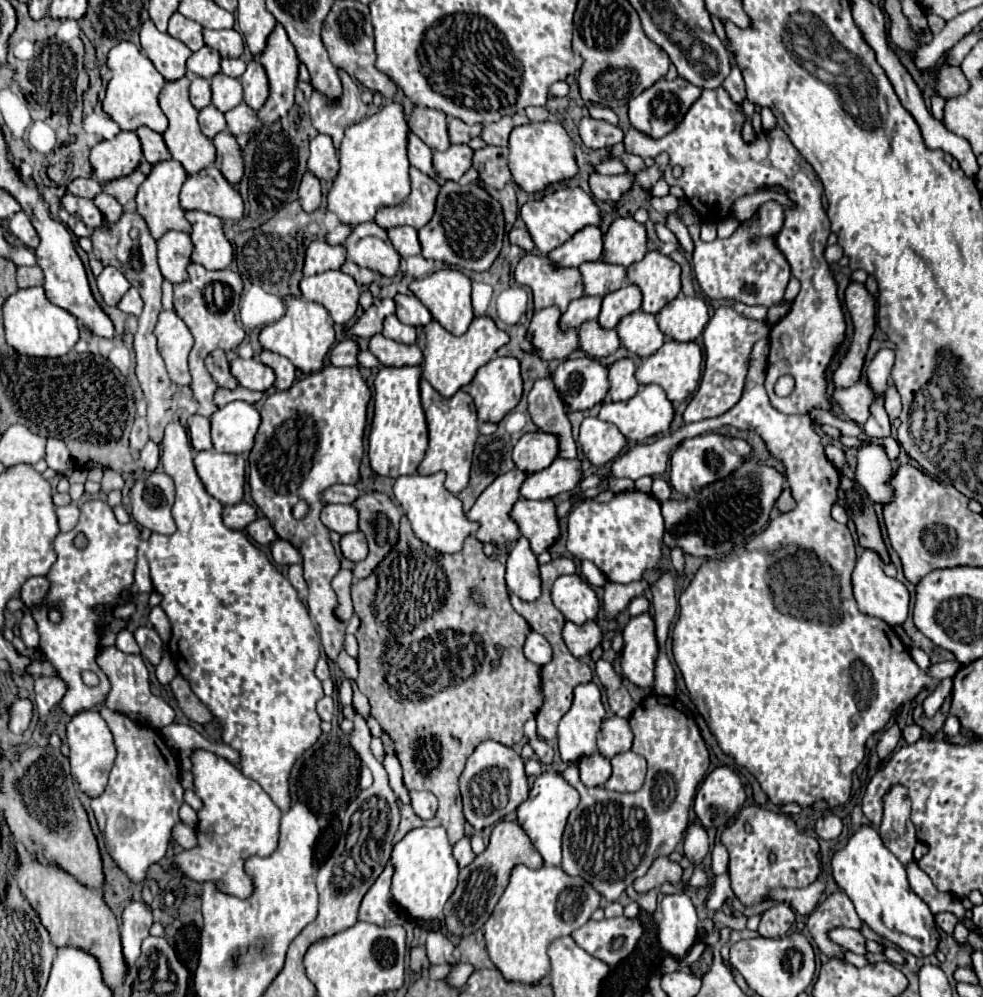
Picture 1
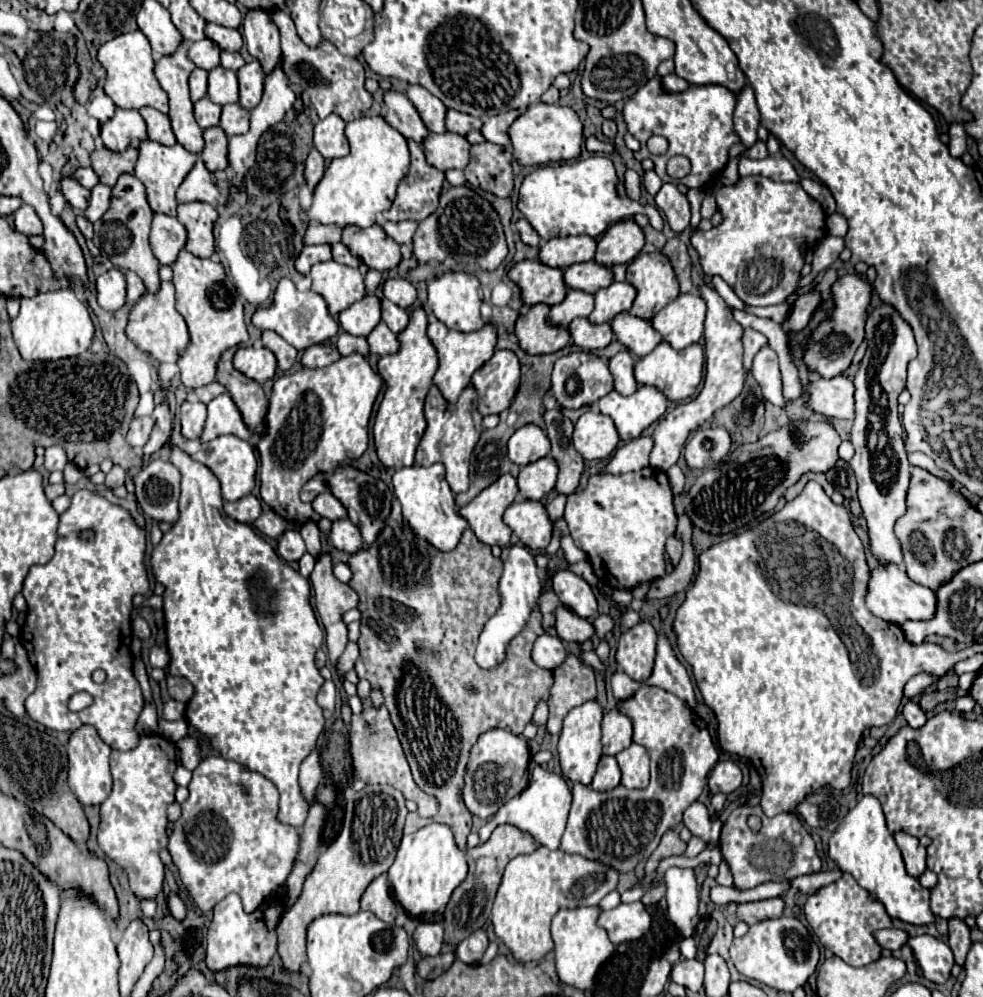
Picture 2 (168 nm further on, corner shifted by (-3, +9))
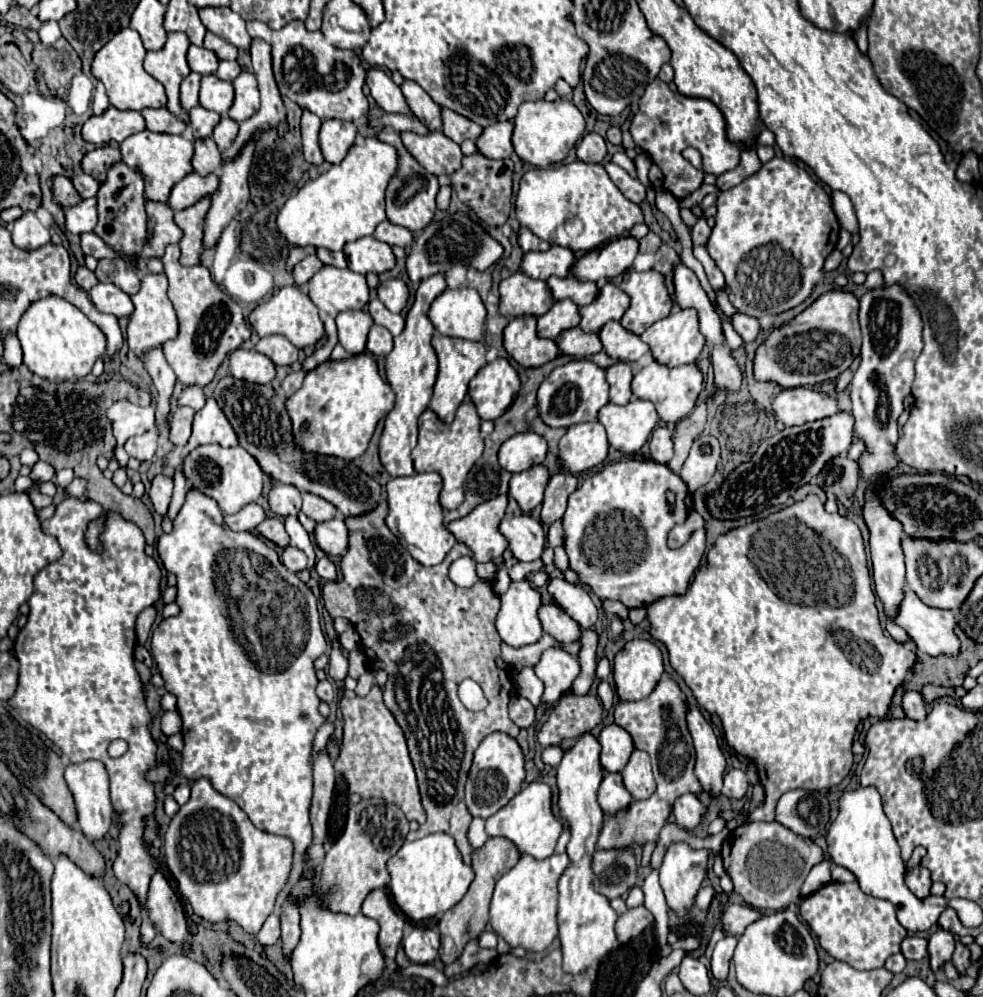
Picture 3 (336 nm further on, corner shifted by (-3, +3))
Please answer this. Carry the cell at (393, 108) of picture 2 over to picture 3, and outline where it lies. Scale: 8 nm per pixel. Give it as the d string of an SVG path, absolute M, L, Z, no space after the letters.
M370 69L366 83L370 87L370 93L380 109L386 113L398 113L398 115L412 115L400 87L390 79L390 75L382 69Z

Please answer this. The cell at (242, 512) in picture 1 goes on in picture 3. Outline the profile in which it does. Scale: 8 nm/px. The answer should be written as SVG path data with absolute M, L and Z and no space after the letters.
M248 503L234 515L224 515L224 521L232 531L254 531L264 519L264 509L258 503Z

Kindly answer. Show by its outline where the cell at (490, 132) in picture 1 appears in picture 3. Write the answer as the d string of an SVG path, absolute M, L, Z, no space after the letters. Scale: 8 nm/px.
M502 121L502 123L494 123L490 127L484 129L484 133L476 139L478 151L490 159L506 159L514 153L512 147L512 129L514 125L510 121Z

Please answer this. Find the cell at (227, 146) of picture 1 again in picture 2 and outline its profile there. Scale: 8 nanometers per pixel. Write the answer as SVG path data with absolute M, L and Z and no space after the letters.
M220 127L204 129L204 149L202 161L208 171L218 171L228 167L228 137Z

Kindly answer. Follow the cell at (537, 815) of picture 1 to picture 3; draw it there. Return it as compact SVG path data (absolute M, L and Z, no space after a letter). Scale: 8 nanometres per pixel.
M532 781L528 783L506 807L502 807L498 813L486 819L486 833L502 835L516 843L520 853L532 855L536 859L546 859L554 853L556 841L562 833L562 823L552 811L552 789L544 781Z

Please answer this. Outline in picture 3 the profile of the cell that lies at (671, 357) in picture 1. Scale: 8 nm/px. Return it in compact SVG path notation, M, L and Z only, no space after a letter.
M652 361L644 369L640 369L632 379L632 393L640 399L652 401L656 405L658 415L666 423L678 423L680 419L688 417L696 407L696 399L698 399L700 391L702 391L702 371L696 363L668 367L668 365L662 365L658 361Z

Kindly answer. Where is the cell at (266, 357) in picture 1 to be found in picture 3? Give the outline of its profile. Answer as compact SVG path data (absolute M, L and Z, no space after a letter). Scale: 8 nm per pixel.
M282 335L262 337L254 349L258 353L270 357L274 361L274 365L292 365L298 361L298 349Z

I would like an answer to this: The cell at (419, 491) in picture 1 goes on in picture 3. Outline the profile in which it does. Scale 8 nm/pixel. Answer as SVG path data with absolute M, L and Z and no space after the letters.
M416 473L410 477L394 477L388 481L388 527L400 537L400 542L418 563L438 565L450 553L456 543L456 537L444 525L444 509L438 501L442 489L442 477L438 473Z

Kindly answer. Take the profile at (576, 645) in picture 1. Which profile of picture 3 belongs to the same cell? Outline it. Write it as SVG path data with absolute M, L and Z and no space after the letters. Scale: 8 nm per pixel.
M556 603L542 605L538 617L542 621L542 629L560 643L574 643L582 637L580 625Z

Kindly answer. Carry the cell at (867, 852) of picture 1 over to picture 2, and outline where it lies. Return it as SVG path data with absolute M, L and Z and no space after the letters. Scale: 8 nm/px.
M864 795L840 821L838 829L830 837L830 857L844 871L850 873L860 887L864 887L872 897L884 903L886 911L894 919L902 919L912 925L930 925L934 915L930 911L930 889L922 887L918 879L910 877L904 869L900 849L894 835L886 827L882 805L876 797Z

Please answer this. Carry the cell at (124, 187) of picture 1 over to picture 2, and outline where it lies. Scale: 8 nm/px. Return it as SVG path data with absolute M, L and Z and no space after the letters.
M132 145L124 153L116 153L116 151L110 151L110 149L102 147L102 149L96 149L90 155L92 169L98 175L100 183L110 185L110 187L118 181L118 177L122 173L132 173L134 171L136 159L138 159L138 149L132 147Z

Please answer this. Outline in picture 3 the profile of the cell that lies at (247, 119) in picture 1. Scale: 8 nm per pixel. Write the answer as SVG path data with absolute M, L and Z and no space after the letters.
M226 113L222 115L220 123L216 125L216 129L214 129L214 133L212 133L212 139L216 141L216 145L218 145L220 151L228 151L228 149L232 147L234 139L236 139L236 135L238 135L238 127L240 127L240 125L238 125L234 119L230 119Z

